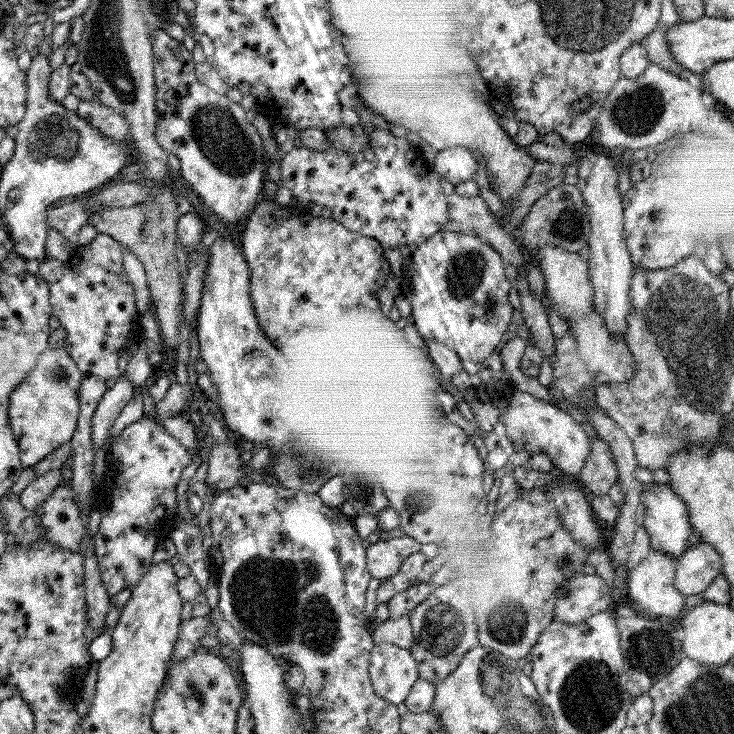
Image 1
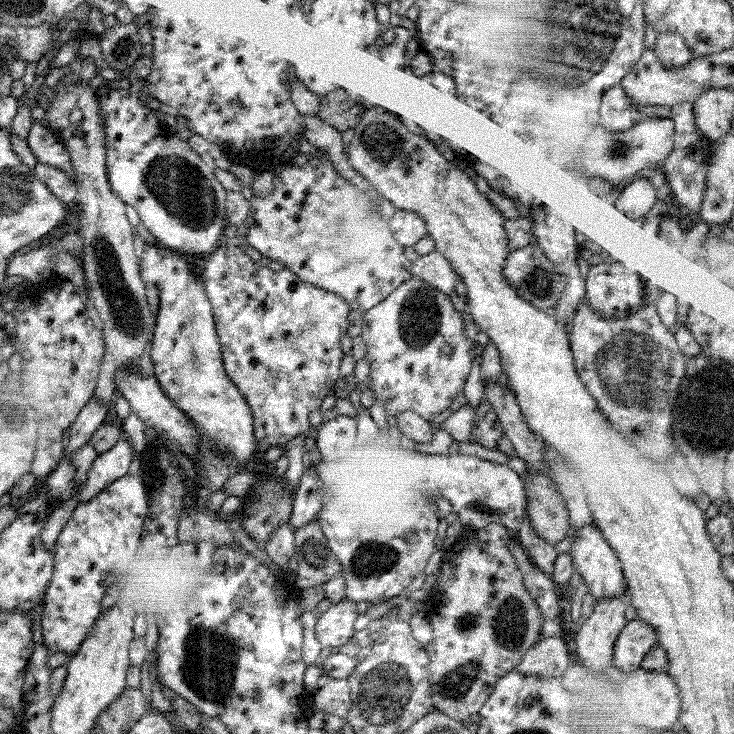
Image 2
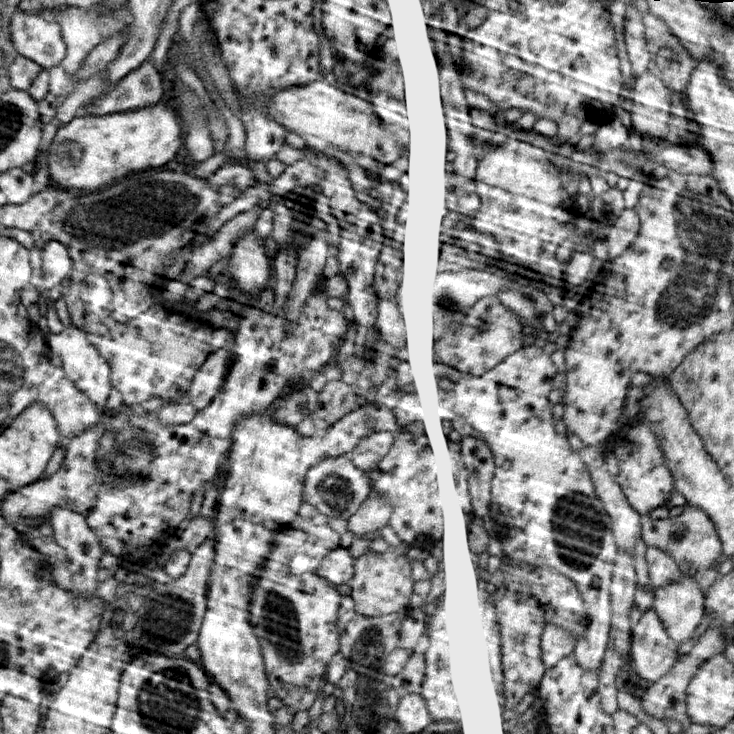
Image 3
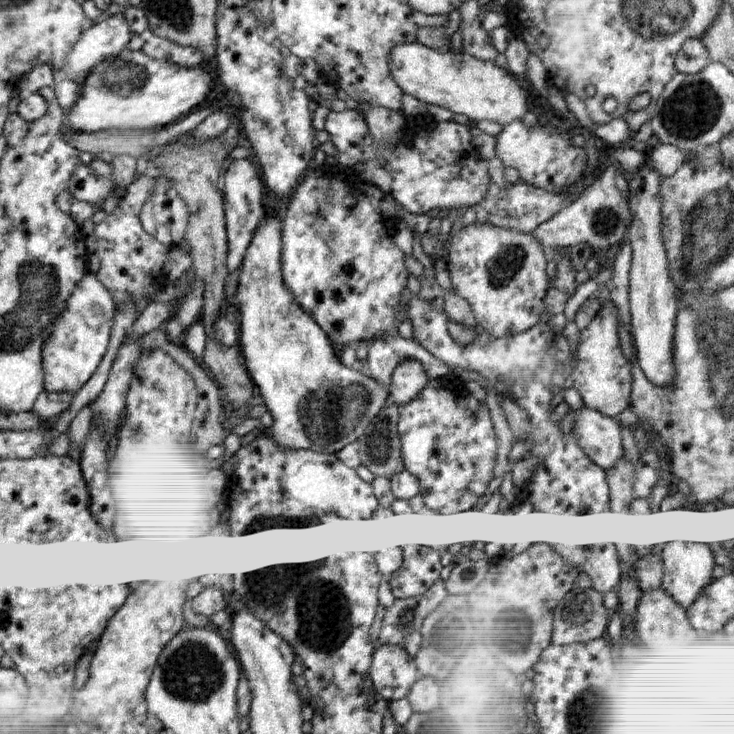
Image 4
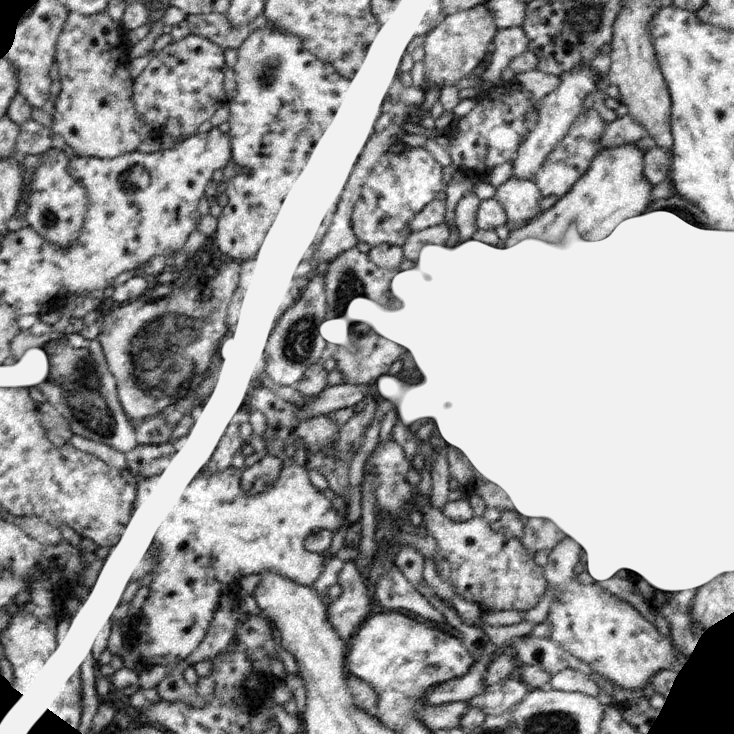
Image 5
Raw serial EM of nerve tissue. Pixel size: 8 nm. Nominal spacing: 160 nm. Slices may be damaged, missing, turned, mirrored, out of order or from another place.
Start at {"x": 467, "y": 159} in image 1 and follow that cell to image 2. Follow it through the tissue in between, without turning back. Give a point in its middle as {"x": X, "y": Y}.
{"x": 409, "y": 229}

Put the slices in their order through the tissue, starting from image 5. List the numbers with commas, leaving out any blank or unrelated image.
5, 3, 4, 1, 2

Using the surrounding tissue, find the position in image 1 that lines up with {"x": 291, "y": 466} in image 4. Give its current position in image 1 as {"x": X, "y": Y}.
{"x": 280, "y": 508}

